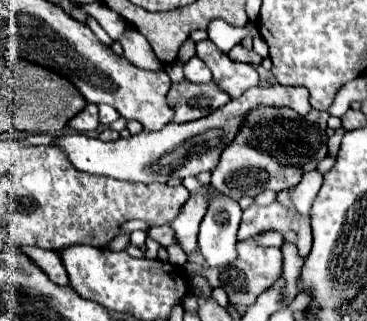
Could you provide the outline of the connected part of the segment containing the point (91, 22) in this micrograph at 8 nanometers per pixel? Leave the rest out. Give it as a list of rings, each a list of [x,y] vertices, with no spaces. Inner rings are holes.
[[[89,16],[87,25],[101,42],[108,46],[112,44],[113,40],[109,37],[109,35],[105,32],[105,30],[103,30],[103,28],[93,17]]]

